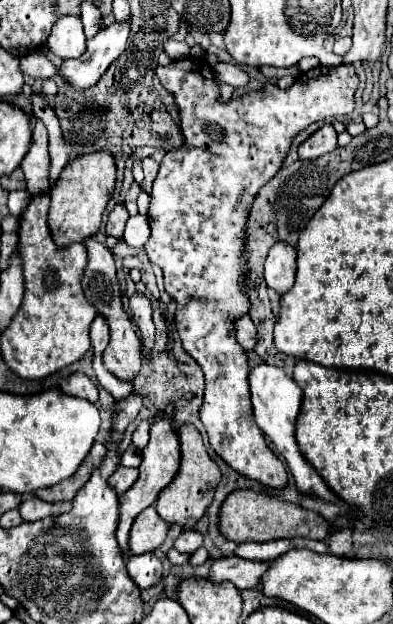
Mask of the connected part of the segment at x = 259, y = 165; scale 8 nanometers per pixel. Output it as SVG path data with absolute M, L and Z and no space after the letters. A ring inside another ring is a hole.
M187 57L173 61L167 67L157 67L155 75L161 85L173 93L175 103L181 109L181 131L183 131L183 147L179 151L169 151L157 173L151 191L149 205L149 227L151 237L145 243L145 251L153 263L163 269L165 275L165 291L177 301L177 333L183 343L183 349L201 365L205 373L205 401L201 407L201 421L207 429L209 443L213 451L229 463L237 473L255 479L269 487L285 487L287 471L285 465L275 457L275 453L267 447L261 429L253 421L251 411L251 395L249 395L249 357L247 351L237 343L235 337L235 321L249 313L251 301L245 295L247 283L247 267L245 267L245 225L249 219L251 203L259 189L277 175L281 163L285 161L293 137L321 119L339 119L349 115L355 107L353 95L357 91L359 79L355 75L353 65L339 67L315 67L307 73L301 73L289 89L279 89L277 85L265 85L263 91L249 93L241 99L231 99L227 103L219 103L217 81L207 65L207 61L197 57Z

